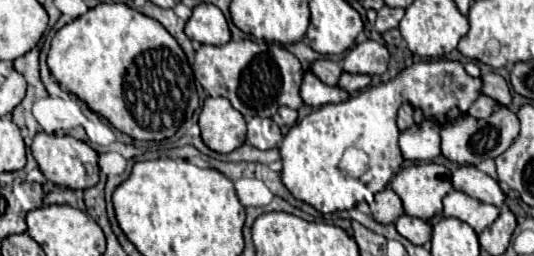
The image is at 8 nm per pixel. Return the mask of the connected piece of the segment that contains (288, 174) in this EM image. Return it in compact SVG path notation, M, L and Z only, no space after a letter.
M417 62L411 68L405 68L395 80L371 86L347 102L321 106L291 126L279 144L283 162L281 180L297 200L313 206L321 214L351 210L365 198L359 188L361 178L347 178L339 170L339 160L347 148L359 148L369 156L371 170L367 174L377 180L377 192L381 192L401 168L401 152L397 144L399 128L395 124L397 108L403 102L409 102L413 108L419 106L425 116L433 116L439 124L445 124L467 114L479 94L481 78L467 76L459 62Z

